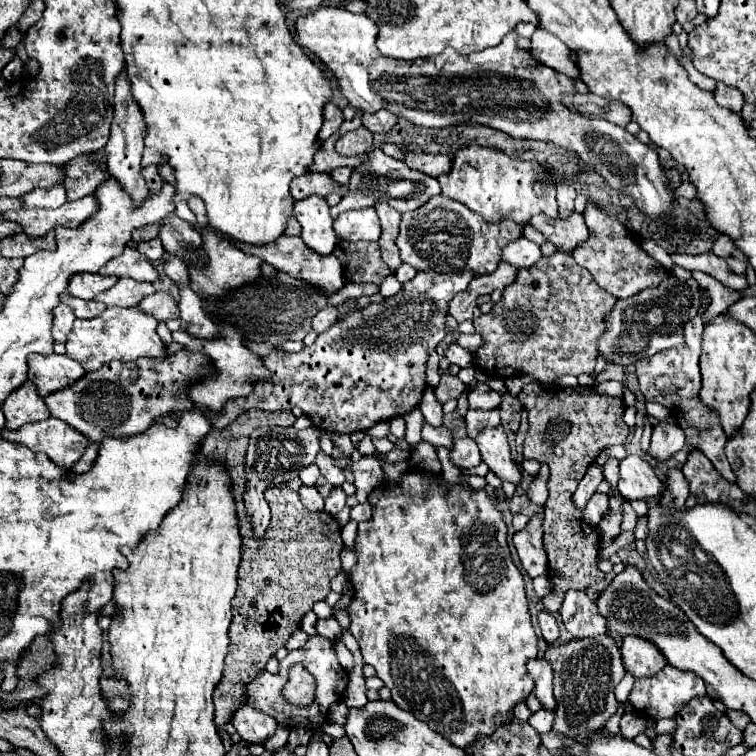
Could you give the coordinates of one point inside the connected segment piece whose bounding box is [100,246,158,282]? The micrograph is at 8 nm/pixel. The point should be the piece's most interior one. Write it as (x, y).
(130, 263)

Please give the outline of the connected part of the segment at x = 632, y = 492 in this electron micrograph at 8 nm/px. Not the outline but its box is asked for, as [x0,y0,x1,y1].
[618,454,664,500]

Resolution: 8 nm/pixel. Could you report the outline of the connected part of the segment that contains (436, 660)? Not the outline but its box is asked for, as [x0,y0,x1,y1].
[350,470,538,748]

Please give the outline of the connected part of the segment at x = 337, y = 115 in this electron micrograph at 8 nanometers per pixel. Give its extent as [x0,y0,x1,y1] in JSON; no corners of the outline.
[318,102,344,144]

